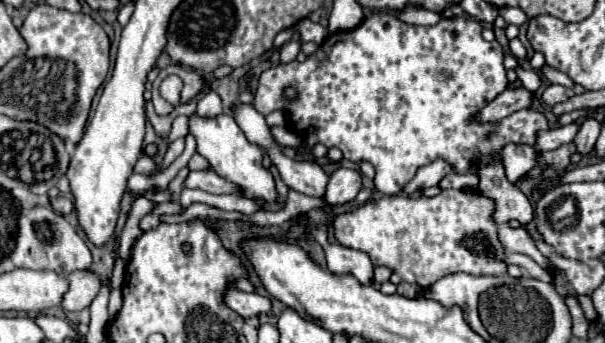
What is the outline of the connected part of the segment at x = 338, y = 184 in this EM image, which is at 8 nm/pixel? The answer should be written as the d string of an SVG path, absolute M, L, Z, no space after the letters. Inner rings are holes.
M337 168L329 176L329 184L325 188L323 200L329 206L341 206L351 202L361 190L361 176L357 170L351 168Z

